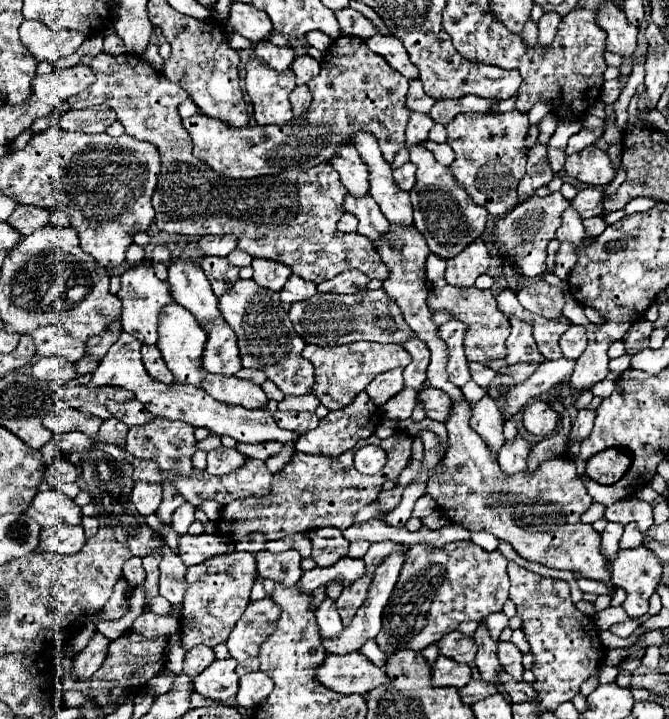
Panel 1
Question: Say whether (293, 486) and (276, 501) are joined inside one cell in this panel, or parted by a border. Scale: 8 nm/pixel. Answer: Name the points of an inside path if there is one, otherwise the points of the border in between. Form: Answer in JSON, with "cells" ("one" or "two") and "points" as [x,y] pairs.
{"cells":"one","points":[[285,495]]}

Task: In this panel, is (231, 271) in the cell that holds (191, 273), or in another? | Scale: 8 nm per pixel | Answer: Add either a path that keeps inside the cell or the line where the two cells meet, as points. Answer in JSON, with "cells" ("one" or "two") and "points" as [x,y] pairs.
{"cells":"two","points":[[199,264],[204,270],[208,281],[210,281],[214,295],[217,295],[219,298]]}

